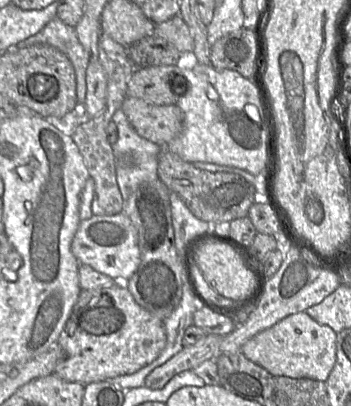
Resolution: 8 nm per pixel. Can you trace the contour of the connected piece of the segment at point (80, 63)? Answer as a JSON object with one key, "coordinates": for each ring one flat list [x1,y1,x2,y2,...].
{"coordinates":[[56,16,38,33,18,43,18,47,24,48,36,44,55,47,69,58,76,76,77,104,82,106,87,90,86,69,89,55,78,40,75,27,65,24]]}

